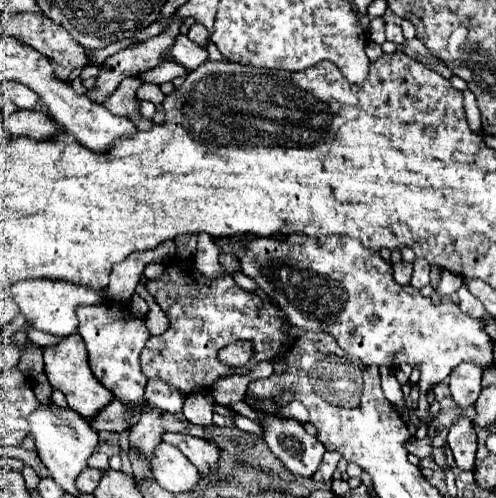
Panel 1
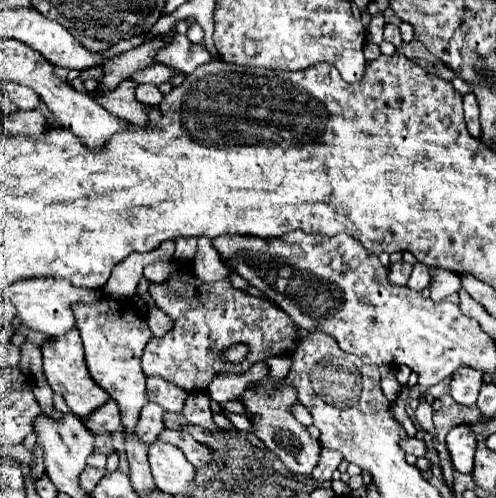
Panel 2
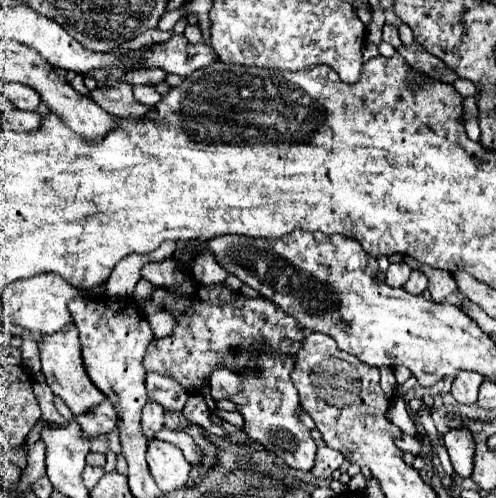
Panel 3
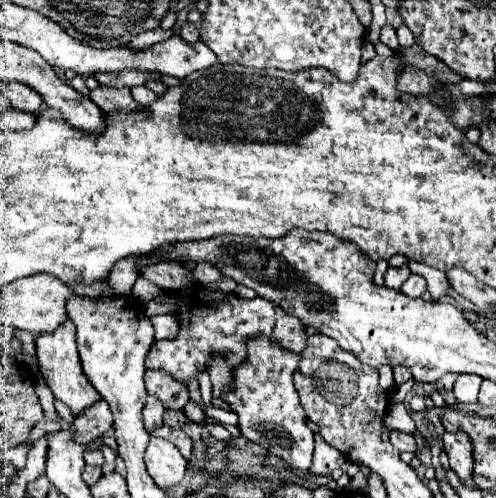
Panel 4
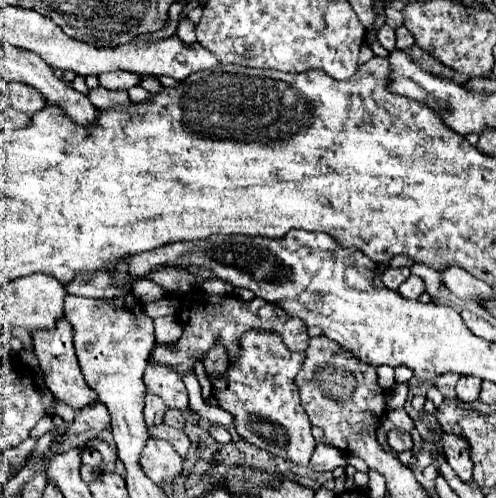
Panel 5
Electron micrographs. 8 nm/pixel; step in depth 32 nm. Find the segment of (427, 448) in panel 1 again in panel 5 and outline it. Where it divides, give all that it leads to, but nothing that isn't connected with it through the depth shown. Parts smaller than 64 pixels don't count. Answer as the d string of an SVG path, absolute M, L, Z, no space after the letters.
M390 430L388 432L388 444L396 450L396 452L406 452L414 448L412 436L408 432L400 432L400 430Z

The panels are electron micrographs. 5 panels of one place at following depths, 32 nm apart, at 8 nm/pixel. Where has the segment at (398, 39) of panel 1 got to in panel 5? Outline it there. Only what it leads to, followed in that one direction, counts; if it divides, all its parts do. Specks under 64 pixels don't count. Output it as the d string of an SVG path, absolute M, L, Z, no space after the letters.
M384 24L384 26L380 28L380 32L378 32L378 42L380 42L384 48L388 48L388 50L396 48L396 34L394 34L394 28L390 28L388 24Z

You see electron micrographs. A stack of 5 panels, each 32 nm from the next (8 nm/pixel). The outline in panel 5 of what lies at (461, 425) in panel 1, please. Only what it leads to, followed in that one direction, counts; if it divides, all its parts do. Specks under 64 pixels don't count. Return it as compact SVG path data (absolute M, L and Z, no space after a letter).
M443 434L443 450L450 467L462 482L472 480L472 460L468 456L468 442L462 436Z

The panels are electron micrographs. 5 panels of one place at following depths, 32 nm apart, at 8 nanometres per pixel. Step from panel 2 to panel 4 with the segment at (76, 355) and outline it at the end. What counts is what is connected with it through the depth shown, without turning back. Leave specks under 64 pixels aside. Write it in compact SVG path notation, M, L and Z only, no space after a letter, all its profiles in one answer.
M72 322L62 324L52 334L40 334L36 340L38 348L38 360L40 360L40 372L44 380L48 382L50 390L58 400L62 400L74 414L80 414L84 408L90 408L100 400L96 388L88 384L88 378L82 372L80 356L78 356L78 344L76 344L76 328Z

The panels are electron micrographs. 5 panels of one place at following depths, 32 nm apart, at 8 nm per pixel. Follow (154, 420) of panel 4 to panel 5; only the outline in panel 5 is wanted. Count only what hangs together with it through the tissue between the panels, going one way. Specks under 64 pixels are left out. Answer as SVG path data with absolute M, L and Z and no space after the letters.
M148 392L148 394L146 394L146 406L144 406L144 420L146 420L146 424L148 424L148 426L160 424L164 412L166 412L166 406L164 406L164 402L160 400L160 396Z

